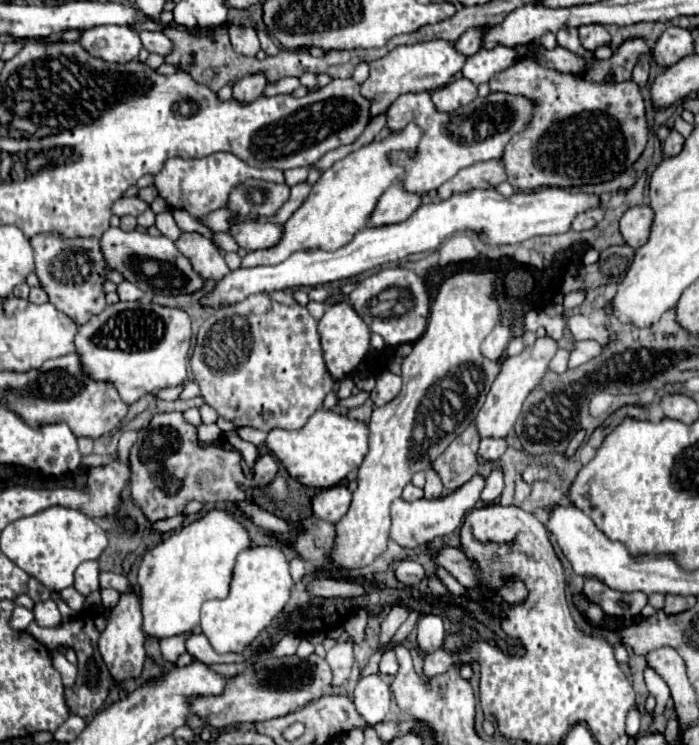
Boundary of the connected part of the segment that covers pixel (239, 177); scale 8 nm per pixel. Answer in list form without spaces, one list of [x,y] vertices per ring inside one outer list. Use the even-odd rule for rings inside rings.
[[[216,152],[206,158],[198,158],[198,160],[168,158],[164,168],[158,174],[154,174],[154,186],[158,190],[158,196],[166,200],[170,210],[186,210],[194,220],[202,220],[218,208],[228,208],[230,192],[236,186],[240,186],[240,182],[246,182],[248,178],[282,184],[284,172],[276,168],[254,168],[242,162],[240,158],[236,158],[234,154]]]

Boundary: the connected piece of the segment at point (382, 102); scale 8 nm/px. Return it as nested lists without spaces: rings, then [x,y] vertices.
[[[432,40],[432,42],[420,42],[412,46],[398,46],[390,50],[384,58],[378,58],[370,64],[370,78],[362,84],[362,94],[372,102],[370,114],[376,116],[380,112],[386,112],[390,104],[406,92],[430,92],[436,88],[446,86],[464,66],[468,56],[464,56],[454,42],[448,40]]]

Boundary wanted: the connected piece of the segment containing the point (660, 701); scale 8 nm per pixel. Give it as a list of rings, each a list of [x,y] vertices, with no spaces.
[[[646,668],[644,678],[646,678],[646,686],[648,686],[650,694],[656,698],[656,708],[654,708],[654,712],[656,712],[656,714],[662,714],[662,712],[664,712],[664,706],[666,706],[666,702],[668,702],[668,698],[670,698],[670,690],[668,690],[666,682],[664,682],[652,668]]]

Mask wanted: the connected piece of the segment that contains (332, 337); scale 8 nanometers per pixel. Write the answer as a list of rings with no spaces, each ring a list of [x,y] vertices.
[[[342,300],[342,302],[336,302],[326,308],[324,316],[318,322],[318,332],[322,338],[324,360],[326,360],[326,368],[328,368],[330,376],[334,380],[350,376],[370,348],[368,324],[356,314],[356,310],[352,310],[352,304],[348,300]]]

